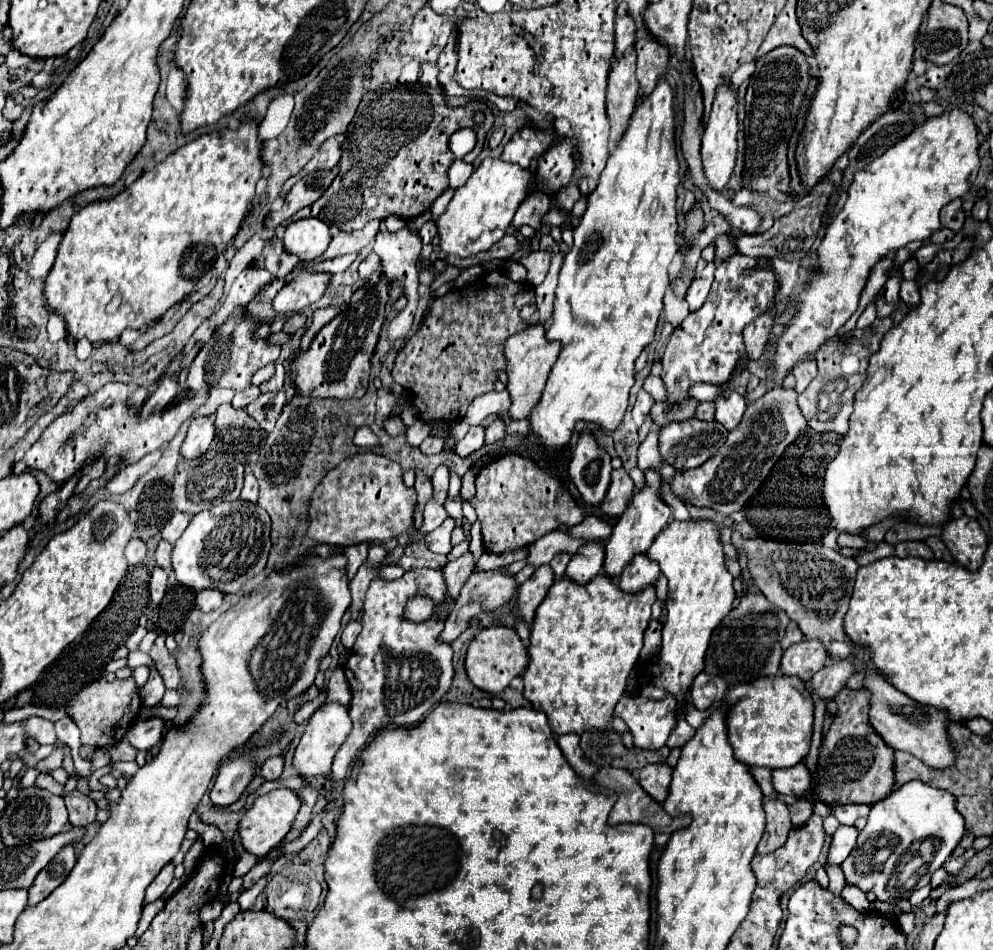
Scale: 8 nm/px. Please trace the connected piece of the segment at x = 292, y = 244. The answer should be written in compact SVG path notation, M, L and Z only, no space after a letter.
M315 217L291 221L283 237L285 249L305 263L317 259L327 249L329 241L331 241L329 227Z

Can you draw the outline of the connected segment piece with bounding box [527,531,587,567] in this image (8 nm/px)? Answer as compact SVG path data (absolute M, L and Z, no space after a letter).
M553 531L531 545L527 559L533 567L541 567L543 563L549 563L557 553L571 553L573 555L585 543L587 543L587 539L573 539L565 531Z

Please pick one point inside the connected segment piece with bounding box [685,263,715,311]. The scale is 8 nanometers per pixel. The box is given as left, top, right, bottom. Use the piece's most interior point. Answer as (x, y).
(699, 289)

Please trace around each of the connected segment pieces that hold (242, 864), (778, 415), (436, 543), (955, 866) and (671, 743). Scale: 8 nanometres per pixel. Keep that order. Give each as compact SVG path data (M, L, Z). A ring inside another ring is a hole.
M241 853L239 859L237 859L237 863L235 863L233 875L235 875L235 877L243 877L243 875L255 865L255 859L257 859L257 857L253 857L253 855L249 855L249 853Z
M771 389L747 407L741 423L729 433L733 445L725 443L725 447L701 467L681 471L671 481L671 489L679 499L687 499L695 507L711 507L723 515L731 515L733 511L743 509L783 451L805 427L807 421L797 407L797 393L793 389Z
M451 517L445 519L443 525L439 525L435 531L427 533L425 535L425 543L427 543L427 549L433 551L433 553L443 553L447 555L447 543L449 543L449 535L455 527L455 521Z
M967 849L967 853L965 853L963 857L957 857L957 859L955 859L955 857L949 857L949 859L943 863L943 869L945 869L947 873L951 873L951 875L957 873L971 855L975 855L975 849Z
M679 717L675 729L671 731L671 735L669 735L669 739L667 739L667 747L671 747L671 749L673 749L673 747L683 747L693 735L695 735L695 729L693 729L683 717Z

